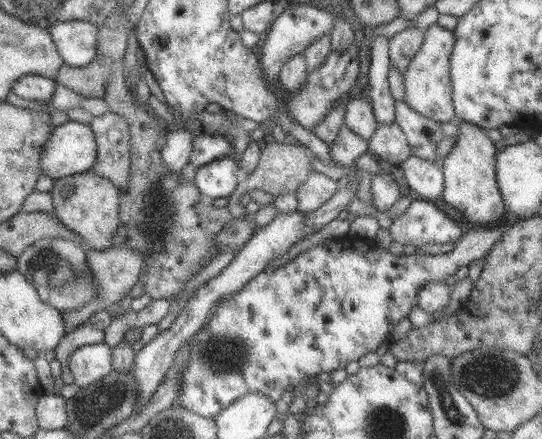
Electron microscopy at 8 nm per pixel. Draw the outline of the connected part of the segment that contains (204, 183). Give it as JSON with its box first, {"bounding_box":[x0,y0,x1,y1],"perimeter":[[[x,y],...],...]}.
{"bounding_box":[193,156,240,201],"perimeter":[[[230,156],[198,168],[193,182],[200,190],[202,197],[209,201],[230,196],[238,187],[240,178],[240,167],[234,157]]]}

